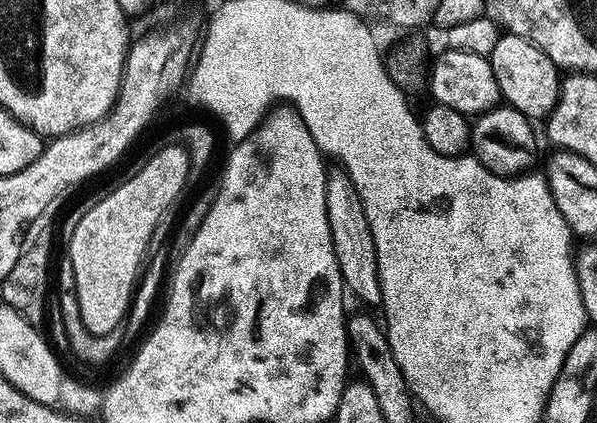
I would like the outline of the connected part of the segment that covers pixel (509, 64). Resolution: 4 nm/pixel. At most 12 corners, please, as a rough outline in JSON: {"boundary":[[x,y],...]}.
{"boundary":[[519,35],[488,51],[502,99],[531,121],[558,100],[558,64]]}

